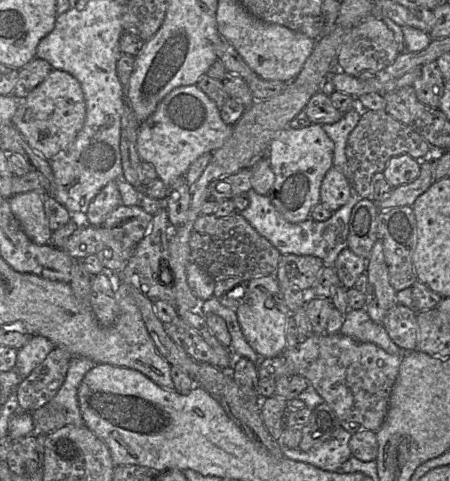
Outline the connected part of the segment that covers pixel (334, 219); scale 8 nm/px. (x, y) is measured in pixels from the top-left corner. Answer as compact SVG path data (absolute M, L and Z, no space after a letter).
M351 187L348 202L333 212L326 221L318 222L309 218L303 222L290 223L283 218L272 204L268 195L258 194L254 189L247 192L249 196L248 207L239 213L264 238L266 238L281 255L294 254L298 256L314 256L320 258L325 265L332 266L339 253L347 247L348 222L355 204L361 200Z

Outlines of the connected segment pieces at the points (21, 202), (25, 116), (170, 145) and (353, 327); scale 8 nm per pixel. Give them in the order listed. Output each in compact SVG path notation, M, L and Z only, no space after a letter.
M41 191L13 195L9 203L14 217L27 237L37 245L48 245L53 232L44 210Z
M52 69L45 80L20 102L12 124L34 151L50 161L70 147L85 118L86 103L79 81L68 72Z
M197 85L181 86L166 95L156 110L140 123L136 147L141 161L153 165L158 178L169 188L186 175L200 156L220 148L232 131L233 126L223 122L220 108Z
M365 308L349 310L339 332L359 342L373 343L389 354L404 356L410 352L397 346L384 327L369 317Z

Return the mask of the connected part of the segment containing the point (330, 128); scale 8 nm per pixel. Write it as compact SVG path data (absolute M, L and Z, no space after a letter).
M355 107L343 114L342 118L333 124L323 124L322 128L334 142L333 167L341 171L350 182L350 169L345 154L348 137L365 109Z

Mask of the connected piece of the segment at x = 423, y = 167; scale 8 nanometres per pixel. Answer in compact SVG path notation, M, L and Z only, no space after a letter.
M420 160L420 174L409 184L392 188L390 194L381 201L374 201L379 211L395 207L412 206L416 199L433 183L433 160Z

